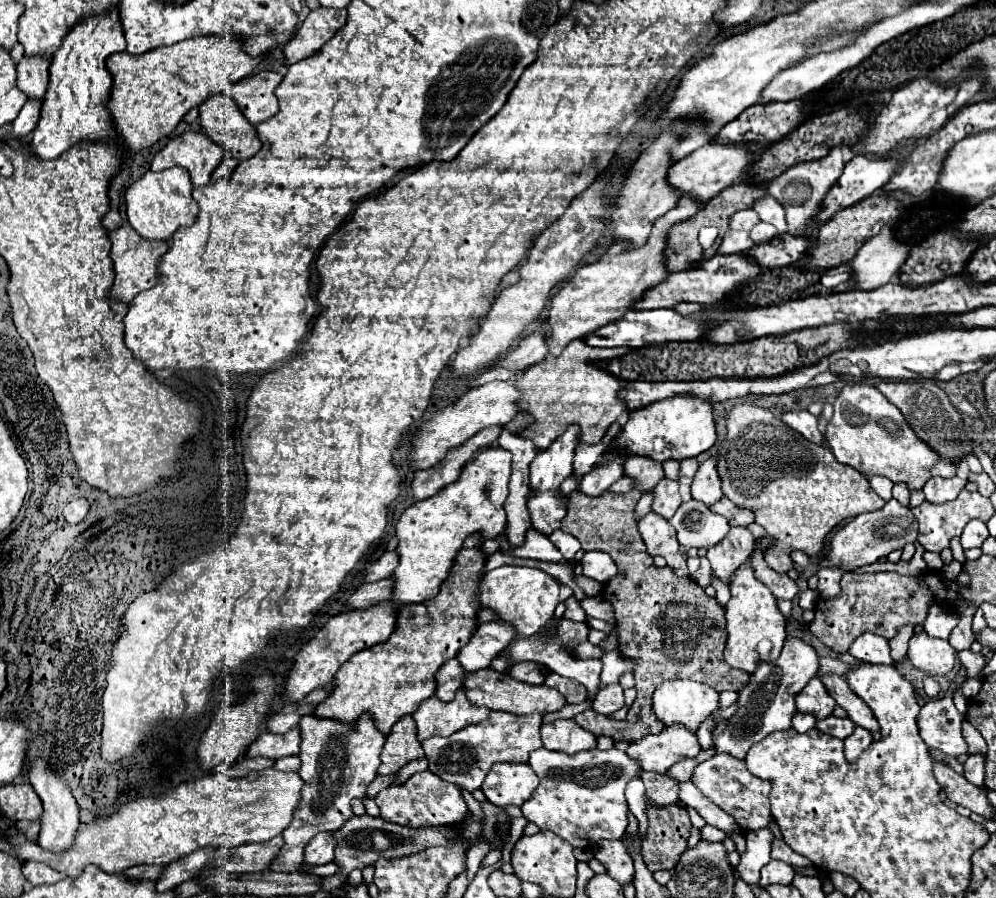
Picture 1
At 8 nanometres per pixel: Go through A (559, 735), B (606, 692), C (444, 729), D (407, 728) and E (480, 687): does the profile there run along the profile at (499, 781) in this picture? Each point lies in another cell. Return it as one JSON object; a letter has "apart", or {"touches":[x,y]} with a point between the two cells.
{"A":"apart","B":"apart","C":"apart","D":"apart","E":"apart"}

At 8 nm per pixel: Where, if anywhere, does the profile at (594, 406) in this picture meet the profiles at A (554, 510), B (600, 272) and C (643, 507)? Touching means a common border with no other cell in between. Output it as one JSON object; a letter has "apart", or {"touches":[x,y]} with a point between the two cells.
{"A":{"touches":[561,433]},"B":{"touches":[565,347]},"C":"apart"}

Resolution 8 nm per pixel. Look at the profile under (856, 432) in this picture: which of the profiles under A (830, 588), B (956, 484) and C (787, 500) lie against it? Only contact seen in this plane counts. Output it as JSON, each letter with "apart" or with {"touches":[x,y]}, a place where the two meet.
{"A":"apart","B":{"touches":[936,476]},"C":{"touches":[845,464]}}

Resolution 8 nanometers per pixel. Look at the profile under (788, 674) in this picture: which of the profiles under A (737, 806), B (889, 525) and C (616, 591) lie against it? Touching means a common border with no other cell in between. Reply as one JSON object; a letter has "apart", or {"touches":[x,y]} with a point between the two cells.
{"A":{"touches":[731,756]},"B":"apart","C":{"touches":[746,684]}}

